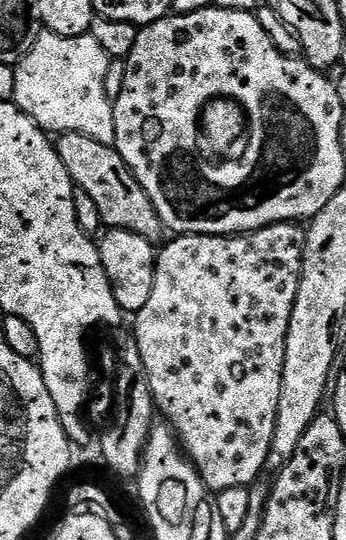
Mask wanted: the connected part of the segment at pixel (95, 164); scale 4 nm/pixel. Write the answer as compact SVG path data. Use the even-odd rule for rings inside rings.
M72 132L62 133L58 137L57 147L61 162L65 162L65 170L69 170L71 180L76 188L85 190L85 194L93 198L97 214L101 214L103 224L108 229L129 230L152 242L164 239L165 229L153 202L149 202L149 194L145 194L141 182L137 182L129 166L125 166L125 158L121 158L115 147L97 142L93 138L85 138L85 134Z

